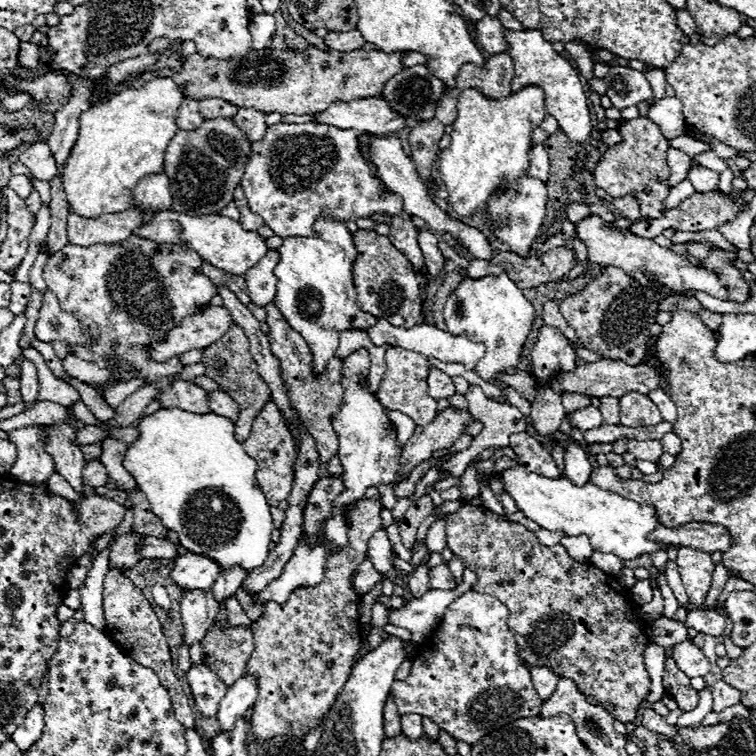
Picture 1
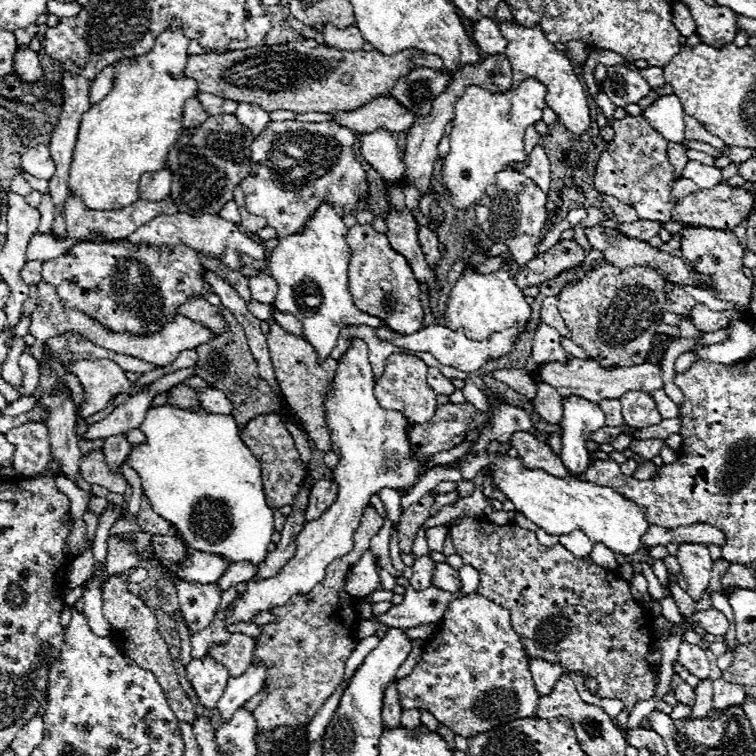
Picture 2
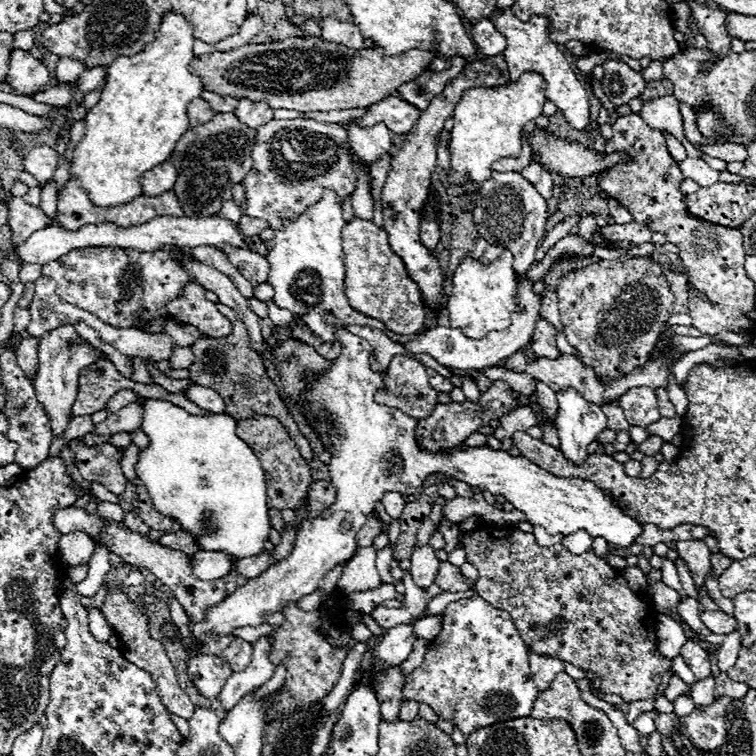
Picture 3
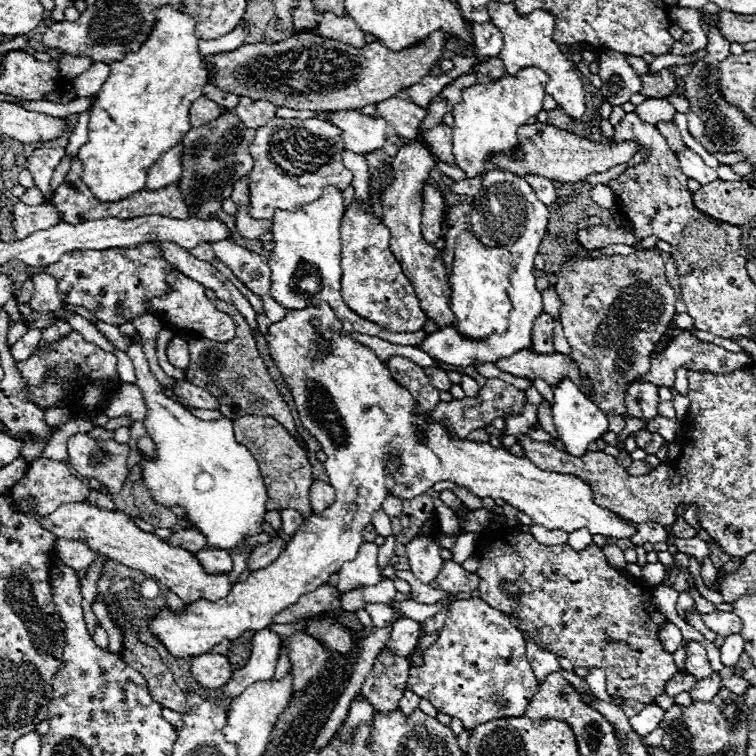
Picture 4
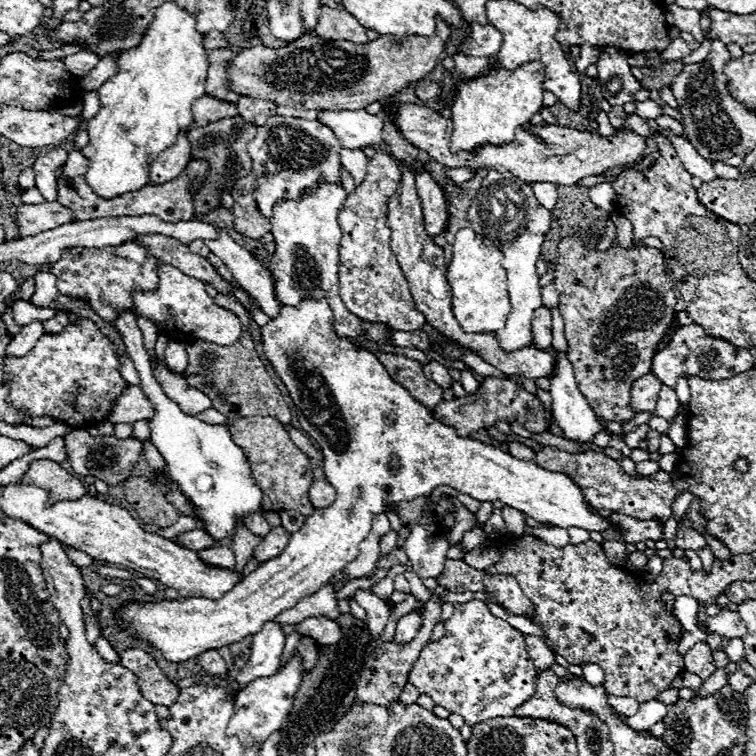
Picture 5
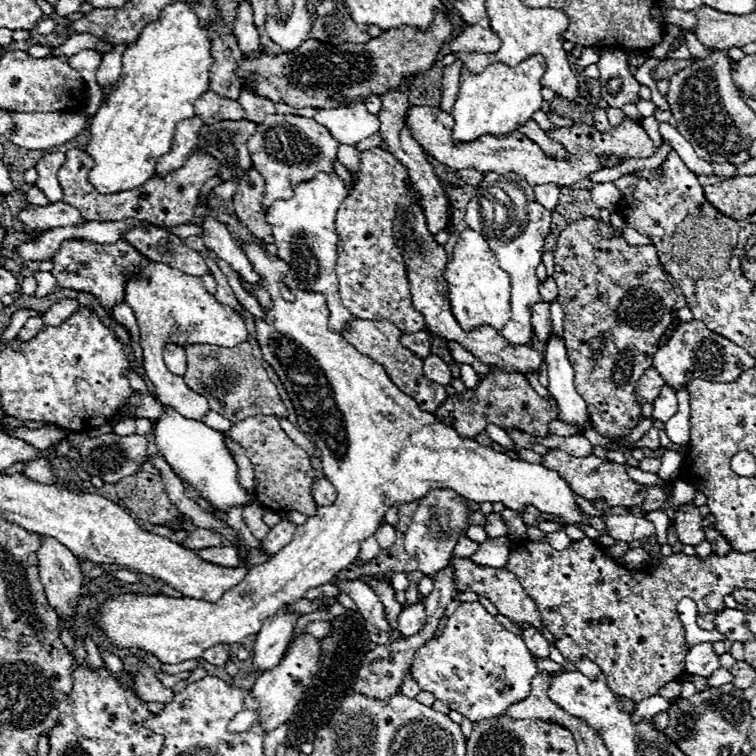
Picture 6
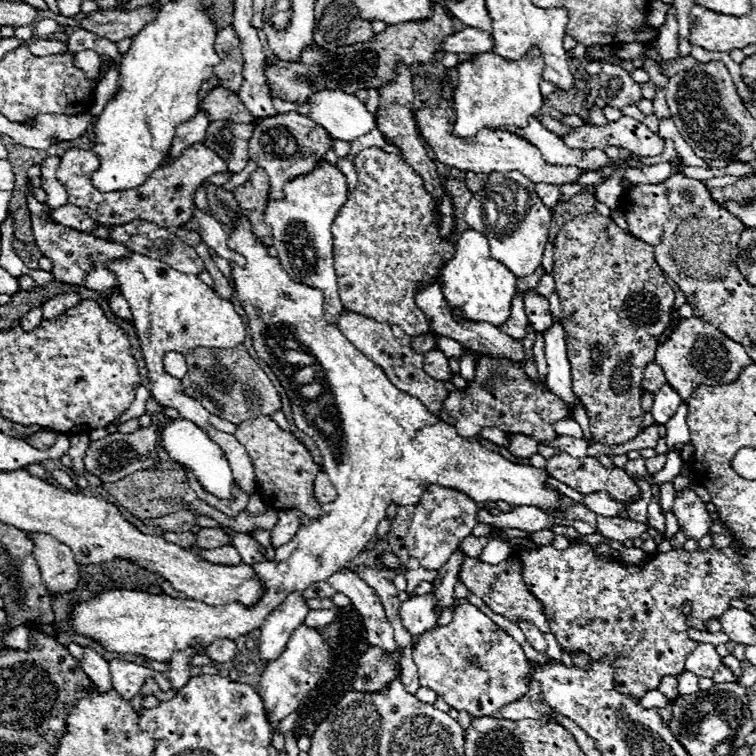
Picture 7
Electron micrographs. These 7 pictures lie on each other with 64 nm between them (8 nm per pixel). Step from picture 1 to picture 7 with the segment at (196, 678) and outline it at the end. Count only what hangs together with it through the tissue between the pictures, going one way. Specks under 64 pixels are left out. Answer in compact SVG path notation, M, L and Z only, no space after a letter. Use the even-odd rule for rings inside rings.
M216 640L206 648L206 656L210 656L216 664L224 664L238 654L238 648L232 640Z

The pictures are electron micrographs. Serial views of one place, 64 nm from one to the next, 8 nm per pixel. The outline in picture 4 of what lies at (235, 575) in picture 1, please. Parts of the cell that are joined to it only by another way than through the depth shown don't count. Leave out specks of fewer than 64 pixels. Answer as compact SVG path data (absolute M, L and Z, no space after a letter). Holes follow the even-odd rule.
M278 536L276 540L270 540L268 544L256 546L256 548L250 552L248 560L246 560L246 570L256 572L256 570L272 564L272 562L276 560L276 556L280 556L280 552L284 550L284 544L286 544L286 540L284 540L282 536Z

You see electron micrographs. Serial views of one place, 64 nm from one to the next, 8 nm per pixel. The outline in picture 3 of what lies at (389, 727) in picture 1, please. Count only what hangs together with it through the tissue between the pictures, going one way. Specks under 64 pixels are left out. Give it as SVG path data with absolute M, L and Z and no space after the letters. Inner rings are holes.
M392 668L386 676L378 676L374 680L374 692L380 702L380 714L382 720L398 720L400 716L400 704L402 704L402 684L404 684L404 674L400 668Z

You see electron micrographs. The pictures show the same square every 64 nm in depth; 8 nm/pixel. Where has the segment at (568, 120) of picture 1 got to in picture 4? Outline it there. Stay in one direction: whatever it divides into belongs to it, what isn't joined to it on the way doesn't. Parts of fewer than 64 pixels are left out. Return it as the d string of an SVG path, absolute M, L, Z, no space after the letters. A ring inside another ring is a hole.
M492 2L488 6L488 14L490 14L490 22L494 26L498 26L498 30L504 34L504 48L500 52L500 60L504 62L504 68L508 74L518 74L522 68L534 66L540 68L548 74L548 86L546 86L546 94L550 94L556 104L576 122L582 122L584 112L586 112L586 98L584 98L584 88L582 88L582 80L578 76L578 72L574 70L574 64L560 52L558 44L552 40L554 34L554 18L548 12L536 10L530 12L528 16L518 16L514 4L500 4L500 2Z

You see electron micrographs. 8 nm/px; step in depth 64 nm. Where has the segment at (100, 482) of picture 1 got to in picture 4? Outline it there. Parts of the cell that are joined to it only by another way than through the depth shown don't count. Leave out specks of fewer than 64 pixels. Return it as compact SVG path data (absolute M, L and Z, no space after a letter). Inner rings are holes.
M76 434L68 440L68 462L84 476L102 482L110 494L120 492L128 476L128 444L114 440L92 440L88 434Z

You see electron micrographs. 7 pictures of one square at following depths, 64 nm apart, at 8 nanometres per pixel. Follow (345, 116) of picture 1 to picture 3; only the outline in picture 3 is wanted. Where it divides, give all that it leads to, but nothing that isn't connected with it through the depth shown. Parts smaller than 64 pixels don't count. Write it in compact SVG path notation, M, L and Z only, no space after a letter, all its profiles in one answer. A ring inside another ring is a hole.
M388 96L382 102L376 102L372 106L368 106L366 114L356 118L354 122L360 128L370 128L378 122L384 122L392 132L396 134L408 134L412 130L412 126L416 124L416 120L420 118L420 110L416 110L414 106L410 106L408 102L396 98L396 96Z

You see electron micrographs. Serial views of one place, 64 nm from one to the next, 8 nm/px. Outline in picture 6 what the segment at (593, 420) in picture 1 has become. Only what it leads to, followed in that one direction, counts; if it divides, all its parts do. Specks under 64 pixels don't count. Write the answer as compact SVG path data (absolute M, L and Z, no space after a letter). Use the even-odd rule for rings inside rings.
M552 336L546 344L546 364L548 364L548 390L552 394L552 398L556 400L556 406L558 406L558 420L562 422L568 422L572 426L578 428L578 434L584 434L584 428L590 426L590 414L588 414L588 408L586 408L586 402L584 398L576 392L574 388L574 368L566 356L566 348L564 348L564 342L556 336Z

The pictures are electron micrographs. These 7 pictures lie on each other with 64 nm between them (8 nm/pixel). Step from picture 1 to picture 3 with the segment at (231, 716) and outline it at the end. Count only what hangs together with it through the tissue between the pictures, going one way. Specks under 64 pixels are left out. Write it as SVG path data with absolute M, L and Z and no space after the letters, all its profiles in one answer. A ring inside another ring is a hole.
M268 636L258 638L252 646L254 646L254 654L252 654L250 666L242 672L234 672L226 680L224 690L218 696L224 712L230 712L232 706L236 706L236 702L240 702L248 692L254 692L256 688L260 688L274 674L274 666L268 660L268 650L270 650Z

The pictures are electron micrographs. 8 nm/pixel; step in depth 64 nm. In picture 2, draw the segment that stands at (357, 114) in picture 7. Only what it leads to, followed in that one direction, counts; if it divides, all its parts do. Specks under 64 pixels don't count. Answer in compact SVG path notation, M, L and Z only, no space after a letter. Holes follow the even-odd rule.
M376 130L370 134L360 134L362 156L372 164L384 182L398 182L404 178L406 166L394 136L388 130Z

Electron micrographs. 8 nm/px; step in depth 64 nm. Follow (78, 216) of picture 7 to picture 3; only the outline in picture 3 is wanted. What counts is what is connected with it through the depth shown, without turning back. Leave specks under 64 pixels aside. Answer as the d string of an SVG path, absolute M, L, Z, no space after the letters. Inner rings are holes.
M14 196L10 200L10 212L8 212L8 224L12 230L12 246L20 246L26 242L26 238L36 232L42 230L48 222L46 214L38 208L38 206L30 206L26 204L20 196Z

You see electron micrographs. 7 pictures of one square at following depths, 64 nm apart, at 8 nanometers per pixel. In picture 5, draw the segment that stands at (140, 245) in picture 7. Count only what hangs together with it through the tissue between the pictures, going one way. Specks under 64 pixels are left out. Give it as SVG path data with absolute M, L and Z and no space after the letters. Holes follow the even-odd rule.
M148 234L136 238L138 244L142 244L152 256L162 260L164 264L176 266L180 272L188 274L190 278L200 278L202 282L210 282L214 288L234 294L234 288L228 280L222 280L222 276L214 270L214 266L188 250L188 246L176 242L174 238L164 238L162 234Z

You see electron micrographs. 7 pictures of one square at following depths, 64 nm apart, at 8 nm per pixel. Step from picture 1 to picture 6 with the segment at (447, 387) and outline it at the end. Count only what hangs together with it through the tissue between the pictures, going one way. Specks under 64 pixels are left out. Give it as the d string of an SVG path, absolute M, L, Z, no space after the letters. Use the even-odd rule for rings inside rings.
M426 356L424 358L424 376L440 382L440 384L450 384L452 380L452 374L450 374L450 368L444 360L440 360L438 356Z

